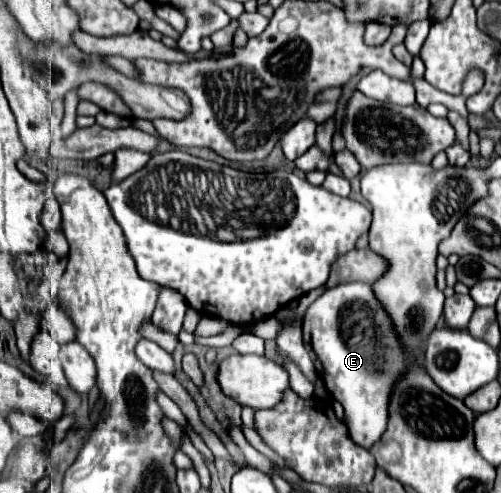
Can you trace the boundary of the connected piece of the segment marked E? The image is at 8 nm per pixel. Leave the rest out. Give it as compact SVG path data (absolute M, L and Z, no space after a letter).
M344 283L326 289L302 319L304 347L324 377L326 389L344 407L344 423L360 447L370 449L386 431L392 385L404 375L408 363L392 323L368 283Z

